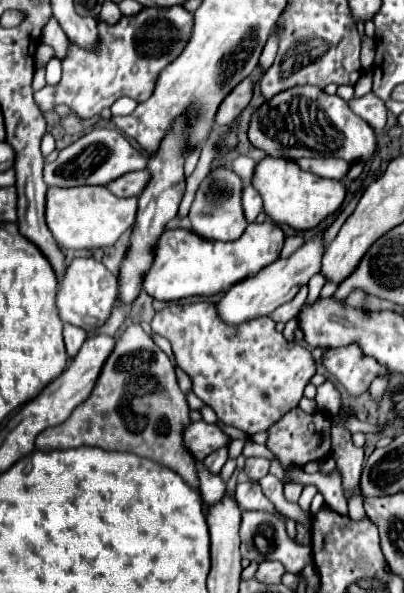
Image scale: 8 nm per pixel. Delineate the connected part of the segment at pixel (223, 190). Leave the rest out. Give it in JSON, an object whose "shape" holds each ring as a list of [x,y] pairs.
{"shape":[[[219,165],[219,169],[211,169],[209,175],[201,181],[193,205],[189,209],[193,231],[205,239],[235,241],[247,227],[247,221],[243,217],[243,207],[241,207],[241,193],[243,193],[243,181],[239,179],[237,173],[233,173],[231,167]]]}

